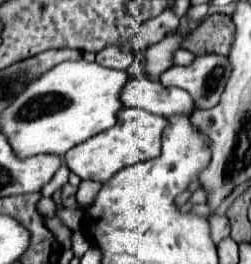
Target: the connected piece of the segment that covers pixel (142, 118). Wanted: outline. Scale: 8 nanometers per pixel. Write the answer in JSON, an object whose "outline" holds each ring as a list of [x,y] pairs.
{"outline":[[[124,107],[118,113],[118,121],[114,127],[94,135],[92,139],[76,145],[64,155],[64,161],[72,173],[76,173],[80,179],[92,179],[106,183],[116,171],[136,165],[144,159],[154,159],[160,155],[160,135],[168,121],[164,117],[146,113],[142,109],[128,109]]]}

